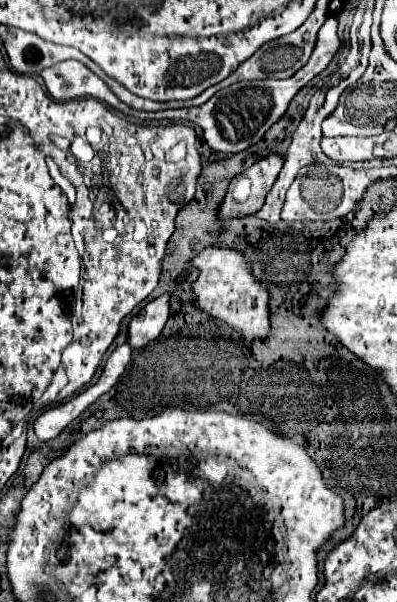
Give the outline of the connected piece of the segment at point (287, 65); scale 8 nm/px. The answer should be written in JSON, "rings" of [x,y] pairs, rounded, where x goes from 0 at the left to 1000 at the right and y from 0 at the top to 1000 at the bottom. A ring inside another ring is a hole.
{"rings":[[[771,37],[741,50],[736,56],[725,60],[710,60],[710,63],[695,63],[695,66],[680,66],[670,70],[660,80],[650,80],[640,86],[640,93],[630,100],[620,100],[620,106],[610,106],[589,123],[579,123],[554,143],[569,146],[589,136],[610,136],[610,133],[670,133],[670,130],[730,130],[741,126],[781,96],[786,83],[791,83],[791,73],[796,73],[796,60],[771,60]]]}

